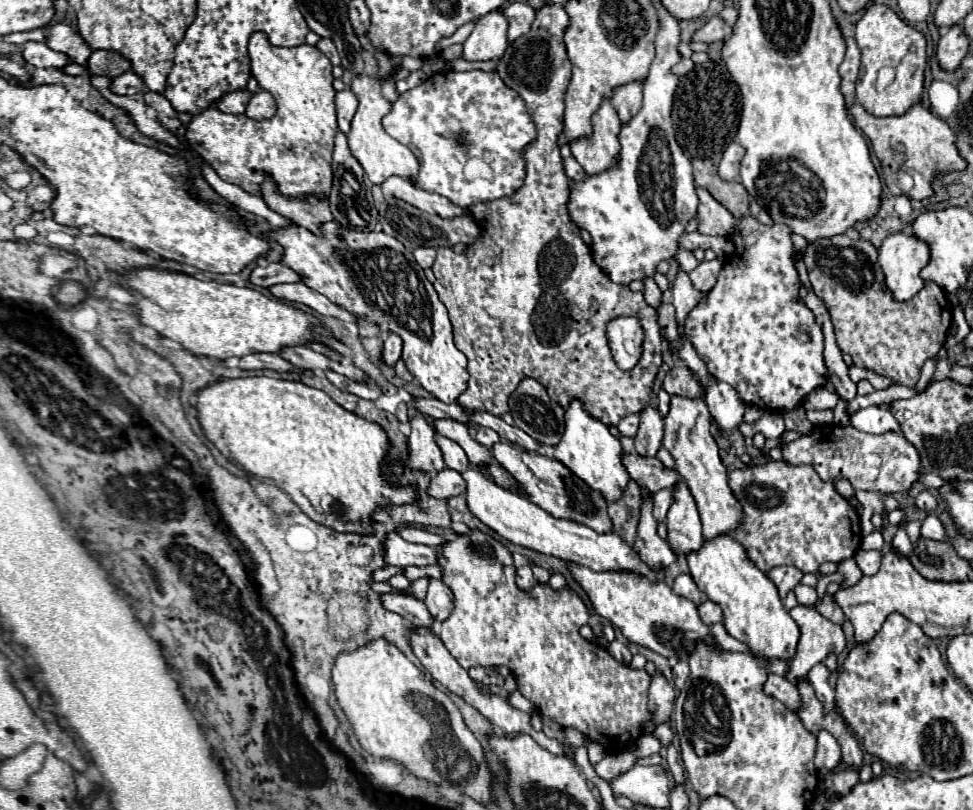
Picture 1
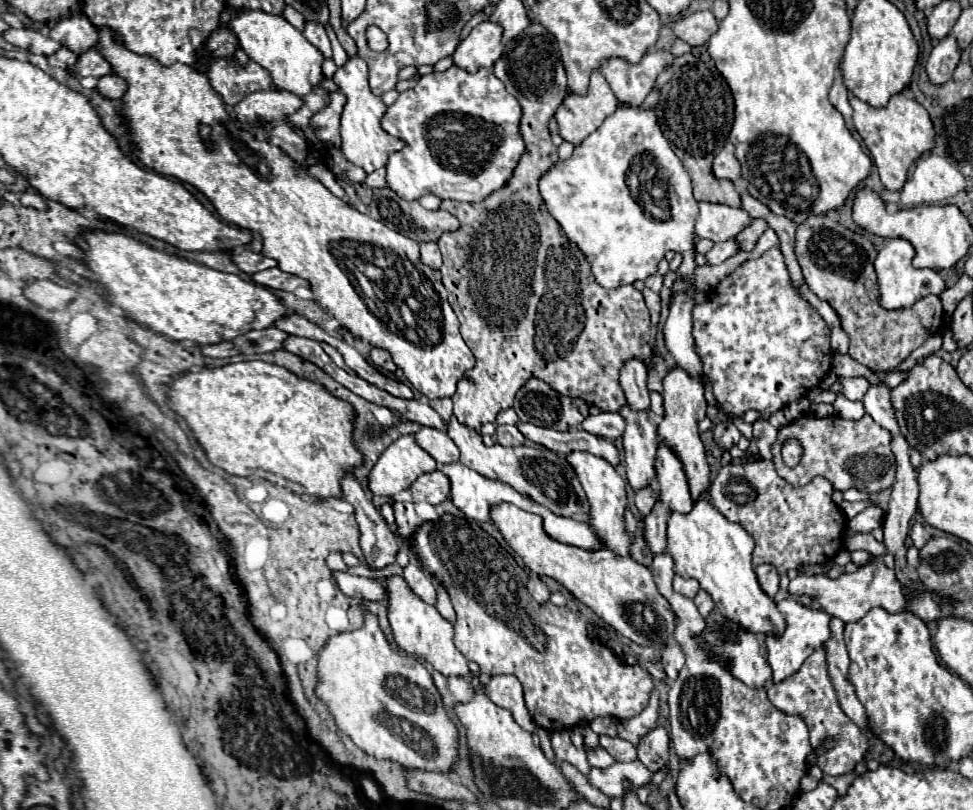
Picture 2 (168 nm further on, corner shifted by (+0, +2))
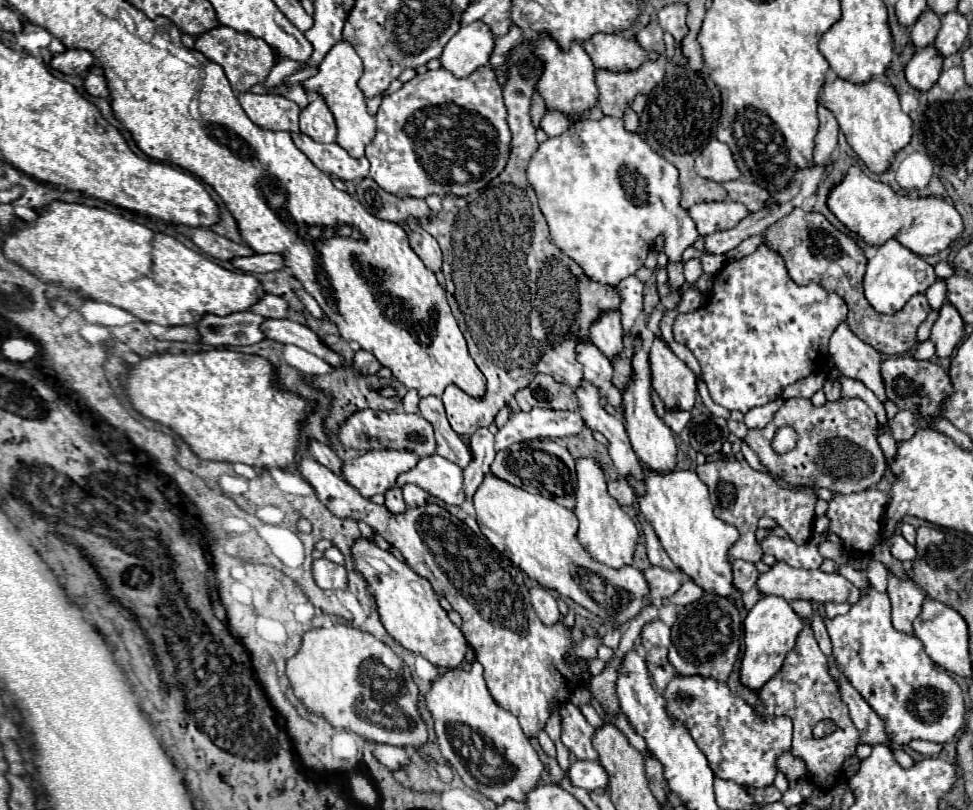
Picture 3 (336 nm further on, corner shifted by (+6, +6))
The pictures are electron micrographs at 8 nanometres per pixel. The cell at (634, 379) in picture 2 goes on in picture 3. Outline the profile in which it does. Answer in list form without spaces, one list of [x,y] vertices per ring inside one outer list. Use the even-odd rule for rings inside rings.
[[[619,312],[605,314],[605,318],[593,326],[593,342],[609,362],[615,362],[615,358],[623,352],[623,326]]]

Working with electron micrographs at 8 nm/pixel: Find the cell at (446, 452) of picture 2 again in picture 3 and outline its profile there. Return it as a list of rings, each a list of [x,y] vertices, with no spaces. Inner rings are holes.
[[[361,410],[355,412],[345,426],[339,428],[339,440],[357,450],[379,450],[379,448],[391,448],[391,450],[411,450],[417,456],[425,458],[431,456],[437,450],[437,440],[433,434],[433,426],[419,414],[405,414],[403,410],[397,412],[379,412],[379,410]]]

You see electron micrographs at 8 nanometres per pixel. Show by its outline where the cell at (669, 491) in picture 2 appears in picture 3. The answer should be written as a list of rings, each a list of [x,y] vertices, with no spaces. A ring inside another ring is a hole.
[[[637,336],[637,342],[635,342],[633,370],[635,370],[633,382],[625,390],[625,428],[627,428],[627,434],[629,434],[631,446],[633,446],[635,454],[639,456],[639,460],[643,462],[645,468],[649,468],[657,474],[669,474],[677,468],[677,444],[675,444],[675,436],[673,436],[671,428],[653,410],[651,396],[649,396],[649,388],[651,388],[649,360],[647,360],[647,354],[643,352],[643,348],[641,348],[641,338],[639,336]]]

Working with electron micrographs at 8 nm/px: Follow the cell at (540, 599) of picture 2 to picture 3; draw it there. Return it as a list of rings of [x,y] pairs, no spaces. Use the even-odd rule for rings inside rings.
[[[535,586],[529,590],[531,594],[531,604],[533,604],[533,610],[537,612],[537,616],[541,618],[543,624],[555,624],[559,620],[559,608],[557,608],[557,602],[555,598],[549,594],[549,590],[541,588],[541,586]]]

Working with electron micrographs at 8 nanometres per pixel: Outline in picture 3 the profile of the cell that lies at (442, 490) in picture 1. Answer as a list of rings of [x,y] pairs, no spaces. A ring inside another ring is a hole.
[[[405,484],[401,490],[403,490],[403,498],[405,498],[407,506],[425,506],[431,496],[427,490],[419,488],[417,484]]]

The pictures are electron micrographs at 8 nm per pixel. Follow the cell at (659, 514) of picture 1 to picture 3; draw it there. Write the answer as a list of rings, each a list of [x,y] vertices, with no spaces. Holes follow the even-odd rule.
[[[617,480],[617,482],[609,482],[609,494],[621,504],[621,506],[629,506],[635,500],[635,494],[631,490],[631,486],[627,484],[627,480]]]

